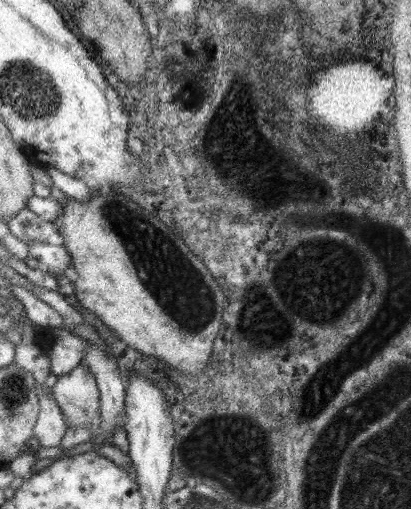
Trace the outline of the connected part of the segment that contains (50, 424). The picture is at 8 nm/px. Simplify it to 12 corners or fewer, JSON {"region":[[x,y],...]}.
{"region":[[38,383],[40,412],[34,437],[59,447],[70,428],[51,394]]}

